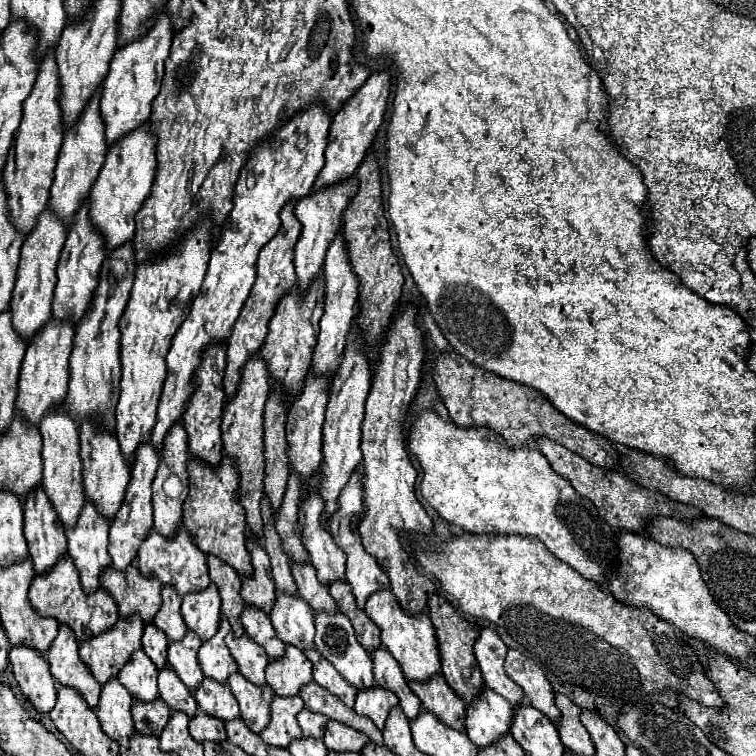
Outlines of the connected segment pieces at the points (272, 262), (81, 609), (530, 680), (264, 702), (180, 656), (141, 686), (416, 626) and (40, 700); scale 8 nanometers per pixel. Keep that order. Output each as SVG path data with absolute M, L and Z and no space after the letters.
M290 200L282 212L280 212L280 220L282 226L278 230L278 234L262 248L260 258L258 258L258 274L256 274L256 282L252 286L252 292L248 296L248 300L242 306L242 312L232 328L232 334L228 338L228 350L226 350L226 372L224 372L224 390L226 390L226 400L230 400L230 396L234 396L234 388L238 388L238 380L240 380L240 368L242 364L256 352L260 350L260 346L264 344L264 338L268 334L268 322L274 314L274 308L278 304L278 300L296 284L296 272L294 272L294 246L300 238L300 222L294 216L294 200Z
M62 554L60 560L48 572L34 576L30 586L30 602L34 610L38 610L38 614L54 616L60 624L68 624L76 632L78 642L88 640L90 636L98 636L118 620L118 606L110 592L98 588L96 592L86 594L82 590L78 570L68 554Z
M508 650L504 670L524 690L528 702L556 724L560 718L560 710L554 704L554 690L550 688L550 682L546 680L542 668L538 668L518 650Z
M234 672L228 678L228 684L240 704L240 716L254 732L262 732L270 722L270 702L274 698L274 690L270 684L256 686L246 680L240 672Z
M188 630L188 634L182 640L170 642L168 644L168 662L170 668L180 676L180 680L194 690L198 682L204 678L200 664L198 664L198 648L202 640L198 638L196 632Z
M142 648L138 652L132 652L130 660L118 672L118 680L128 688L128 692L132 692L132 696L144 702L158 698L156 676L158 676L158 668Z
M382 588L382 590L374 592L368 598L364 610L368 612L370 620L382 630L382 636L380 636L382 644L398 660L398 664L402 666L404 676L408 680L426 680L426 678L434 676L436 672L440 672L440 656L438 656L434 626L426 612L420 612L416 616L404 612L390 588Z
M28 644L12 646L10 664L22 694L32 700L38 712L50 712L56 704L56 684L48 662Z

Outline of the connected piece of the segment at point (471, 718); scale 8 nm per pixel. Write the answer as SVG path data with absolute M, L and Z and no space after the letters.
M484 686L478 698L466 706L466 734L478 746L484 748L496 742L502 734L510 730L514 706L496 694L492 688Z

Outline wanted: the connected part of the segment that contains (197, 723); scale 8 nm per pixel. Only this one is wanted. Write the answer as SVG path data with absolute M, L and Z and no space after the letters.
M198 714L198 716L190 718L190 734L198 742L204 742L204 740L222 742L222 740L226 740L224 722L214 718L214 716L206 716L206 714Z

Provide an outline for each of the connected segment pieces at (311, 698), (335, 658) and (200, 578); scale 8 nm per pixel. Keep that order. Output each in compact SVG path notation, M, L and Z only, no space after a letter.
M308 682L306 686L302 686L300 696L302 696L302 700L304 700L304 704L306 704L308 710L324 714L328 718L334 718L334 720L338 720L342 724L348 724L350 728L356 728L356 730L364 732L372 742L384 744L382 730L378 730L376 724L370 722L370 718L356 714L352 708L348 708L346 704L342 704L342 700L338 700L334 694L326 692L316 682Z
M316 612L316 614L314 614L314 626L316 626L314 644L316 644L316 648L322 652L322 656L324 656L328 662L332 662L332 666L334 666L354 688L358 688L358 690L370 688L370 686L374 684L372 660L370 660L370 654L366 654L366 650L362 648L362 644L358 644L350 620L348 620L346 616L342 616L342 612L336 612L336 614Z
M184 524L178 526L178 530L172 538L166 538L160 532L150 530L150 534L140 544L140 550L138 550L138 568L144 576L156 576L162 584L174 586L180 596L184 596L188 592L198 592L210 584L206 554L194 544L194 540Z

